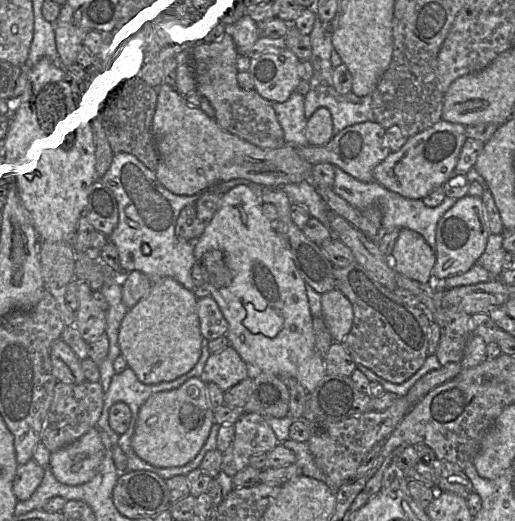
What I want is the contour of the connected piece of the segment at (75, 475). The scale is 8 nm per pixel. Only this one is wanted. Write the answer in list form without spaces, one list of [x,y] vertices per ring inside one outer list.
[[[93,427],[73,443],[51,453],[49,467],[60,483],[82,485],[97,474],[104,455],[99,430]]]

